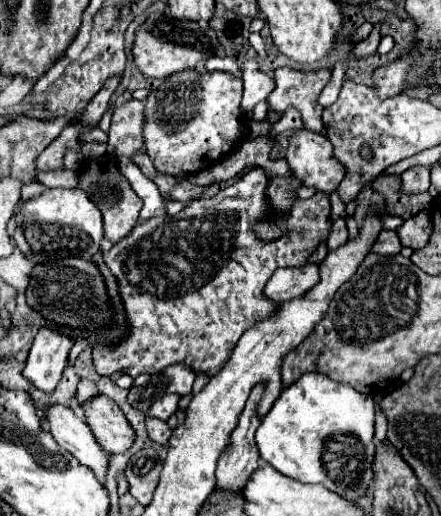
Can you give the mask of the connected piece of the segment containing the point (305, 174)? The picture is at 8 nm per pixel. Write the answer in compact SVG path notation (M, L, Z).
M307 129L295 131L285 159L303 187L313 187L323 193L333 193L345 173L333 159L333 145L329 139Z

